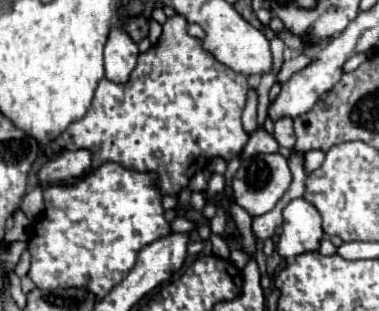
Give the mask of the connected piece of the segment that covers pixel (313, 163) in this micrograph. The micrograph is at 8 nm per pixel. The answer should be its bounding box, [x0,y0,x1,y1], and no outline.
[304,150,324,172]

